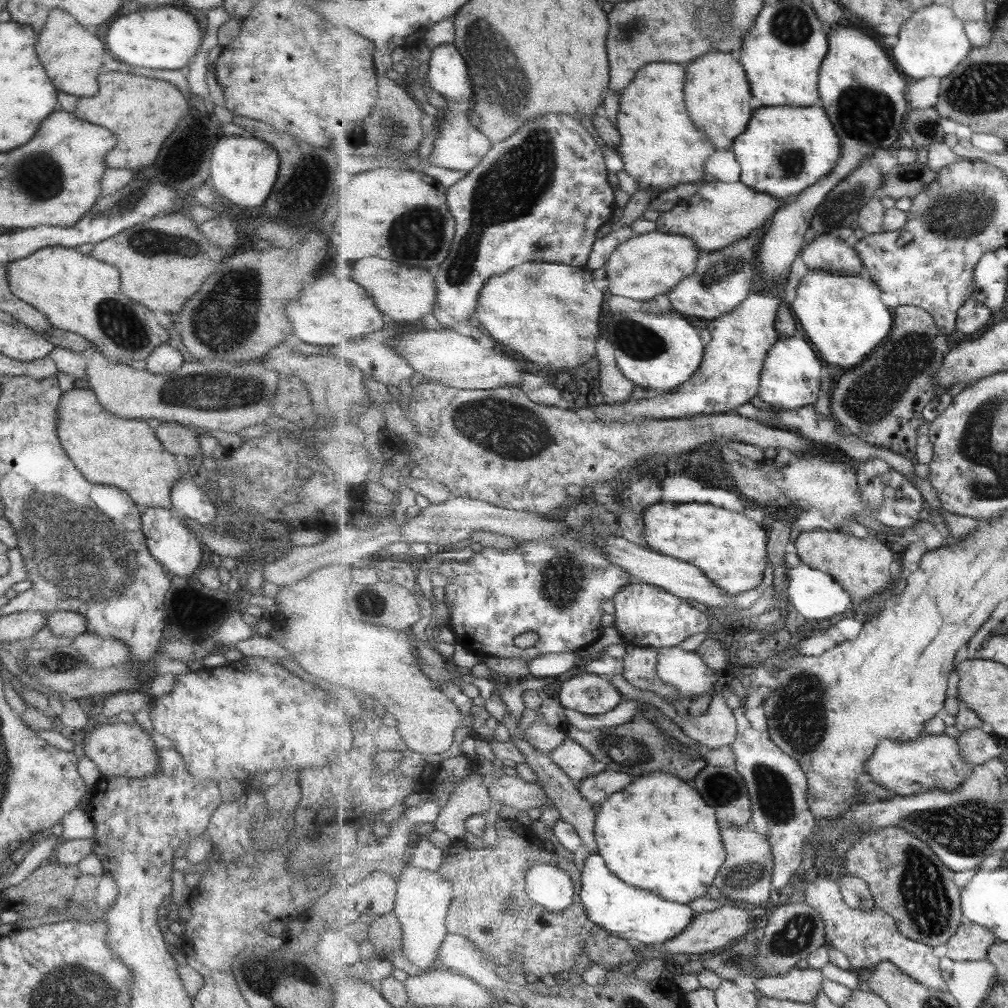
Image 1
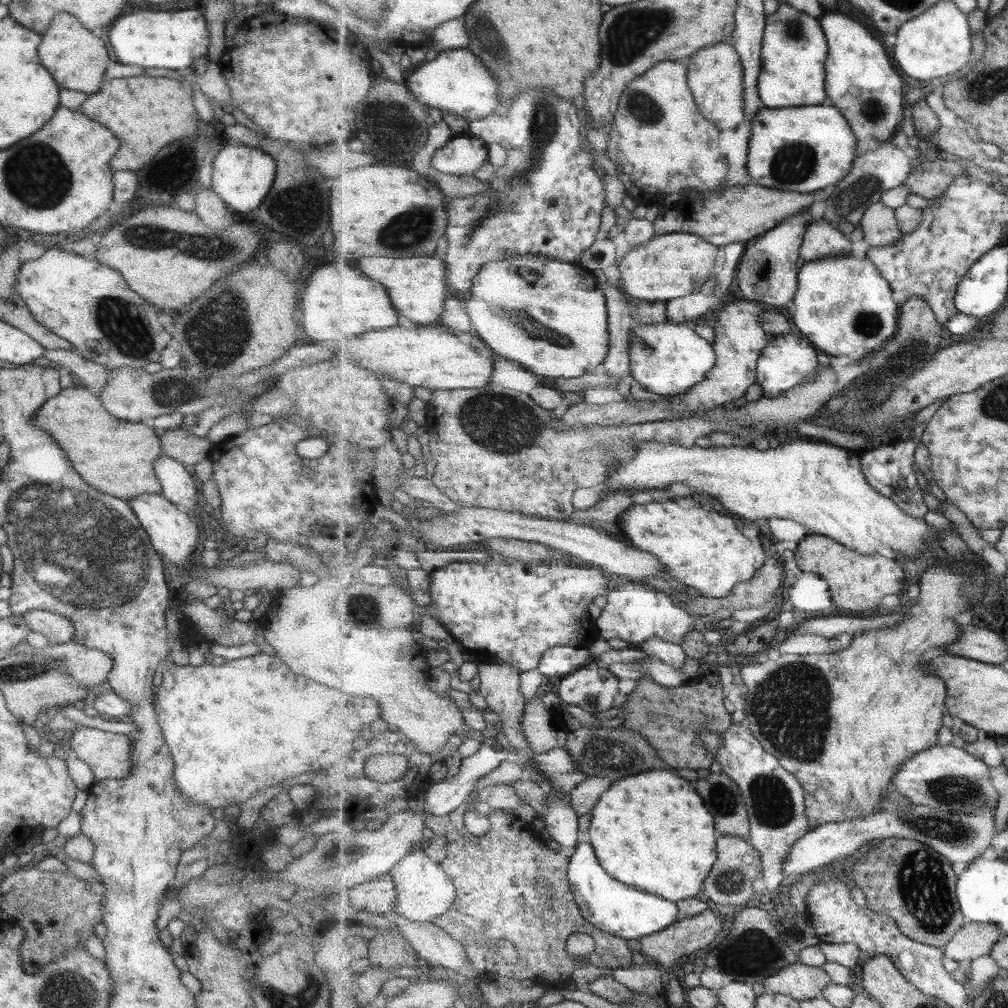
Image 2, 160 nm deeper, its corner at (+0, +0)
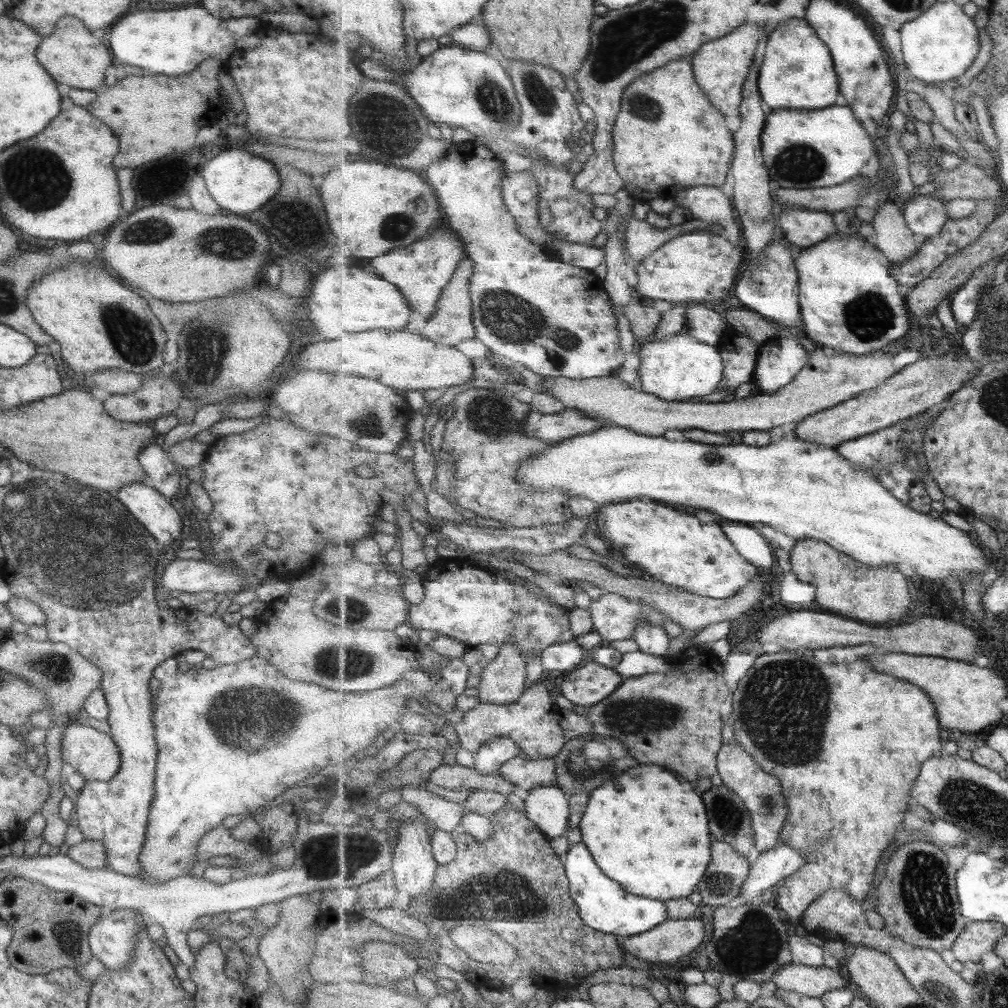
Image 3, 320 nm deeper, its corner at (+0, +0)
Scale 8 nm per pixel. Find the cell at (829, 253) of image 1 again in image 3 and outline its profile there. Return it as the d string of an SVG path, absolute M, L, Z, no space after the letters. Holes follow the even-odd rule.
M785 207L779 211L779 232L784 233L788 242L801 249L815 246L818 242L839 233L835 228L832 213L805 207Z

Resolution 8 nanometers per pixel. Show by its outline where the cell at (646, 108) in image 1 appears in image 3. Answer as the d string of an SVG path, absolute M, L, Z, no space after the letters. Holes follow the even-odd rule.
M683 59L641 75L624 90L621 113L613 128L614 161L624 180L624 188L633 192L636 202L648 202L652 198L674 199L684 188L725 184L736 140L727 130L727 117L721 111L697 82L692 62Z

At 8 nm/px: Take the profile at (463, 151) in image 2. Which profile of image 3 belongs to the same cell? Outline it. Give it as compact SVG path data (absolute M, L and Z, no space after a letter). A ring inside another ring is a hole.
M475 140L454 144L452 150L450 150L443 160L434 162L424 173L424 177L436 191L443 213L446 214L448 226L460 233L461 239L463 239L464 244L466 245L467 257L471 258L473 264L475 264L470 286L472 317L476 328L475 338L485 344L485 350L487 352L495 352L512 361L520 362L537 375L567 377L577 380L614 376L617 370L625 364L627 354L626 350L622 347L620 320L614 311L612 298L609 296L608 291L604 289L604 281L599 279L591 271L573 266L571 263L562 262L561 258L556 260L553 251L548 251L544 246L533 243L525 235L520 233L518 222L511 214L511 211L508 209L503 198L502 184L506 175L505 166L499 161L495 153L491 152L489 147L481 145L481 143L476 142Z

